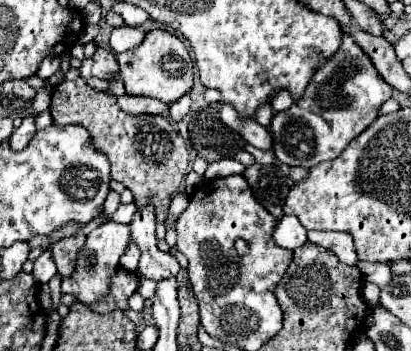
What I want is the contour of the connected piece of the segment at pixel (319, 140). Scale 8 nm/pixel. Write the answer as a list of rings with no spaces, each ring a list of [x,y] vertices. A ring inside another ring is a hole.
[[[344,33],[340,51],[314,73],[306,95],[286,113],[274,115],[268,127],[274,141],[274,155],[284,165],[306,169],[336,159],[352,139],[374,123],[378,107],[390,95],[392,87],[378,75],[368,55]]]

